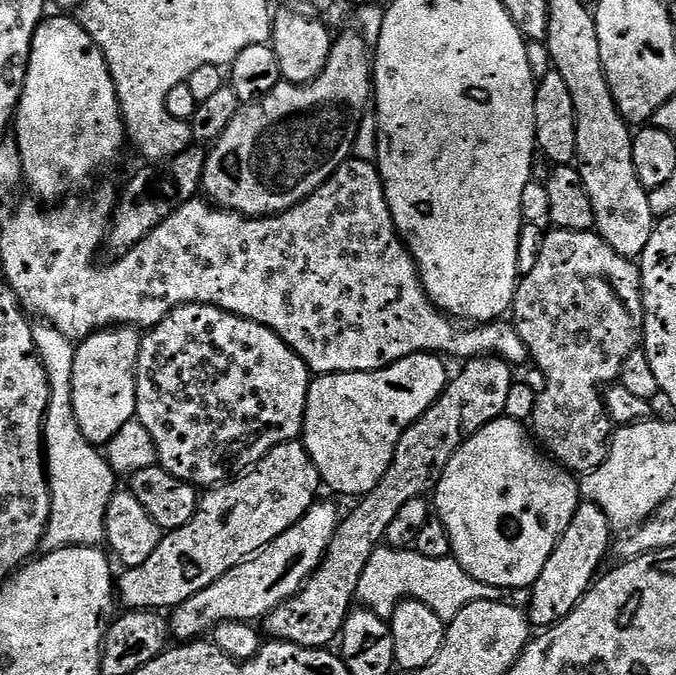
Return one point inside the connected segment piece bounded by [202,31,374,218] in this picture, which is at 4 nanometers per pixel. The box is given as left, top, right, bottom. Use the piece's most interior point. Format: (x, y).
(277, 151)

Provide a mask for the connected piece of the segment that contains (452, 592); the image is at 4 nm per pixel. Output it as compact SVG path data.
M381 546L370 554L366 570L362 570L362 582L358 582L356 600L367 611L390 618L403 600L421 600L438 618L451 622L470 602L501 599L501 589L478 582L454 558L426 558L412 548Z

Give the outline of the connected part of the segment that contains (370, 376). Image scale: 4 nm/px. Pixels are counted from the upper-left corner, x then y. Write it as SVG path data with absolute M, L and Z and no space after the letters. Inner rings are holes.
M415 352L406 358L402 358L396 364L391 364L388 368L383 368L377 372L335 372L329 376L317 375L315 379L308 385L308 397L306 398L306 414L304 415L304 430L302 433L302 443L310 454L310 458L314 462L314 466L318 470L323 487L325 489L333 488L340 496L352 496L351 498L359 498L370 494L370 490L374 490L374 486L378 486L378 482L382 482L382 478L386 474L386 470L390 466L390 462L394 458L394 450L398 446L398 442L402 438L402 434L407 428L431 406L434 401L444 392L444 387L448 385L450 379L450 371L435 352Z

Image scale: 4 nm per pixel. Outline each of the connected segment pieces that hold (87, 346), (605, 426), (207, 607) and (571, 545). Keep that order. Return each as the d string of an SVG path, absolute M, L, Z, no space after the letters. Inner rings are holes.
M113 326L79 341L72 375L72 405L78 430L82 430L84 437L92 444L107 446L114 434L126 426L126 422L136 419L136 363L141 339L141 333L135 327Z
M558 227L551 231L545 234L532 269L519 277L510 316L516 333L528 347L529 357L546 378L544 392L536 397L531 431L539 447L557 464L573 474L587 474L600 468L608 457L614 431L602 389L619 381L626 358L632 352L641 351L644 342L644 289L640 287L639 267L629 257L616 253L599 232L575 232Z
M317 502L290 530L270 542L250 560L243 560L234 570L222 574L218 582L198 590L194 598L186 598L170 612L170 632L177 641L191 642L227 620L260 622L280 604L285 604L315 574L328 554L342 516L332 504Z
M587 502L579 504L574 510L574 518L570 518L570 526L566 526L564 536L558 542L554 554L550 554L546 566L542 566L542 574L538 574L538 578L530 589L532 597L528 600L526 615L528 623L533 629L551 630L561 624L576 609L578 602L597 579L598 573L601 571L600 563L603 562L604 555L610 552L613 540L612 523L608 521L606 514L602 514L600 507Z

